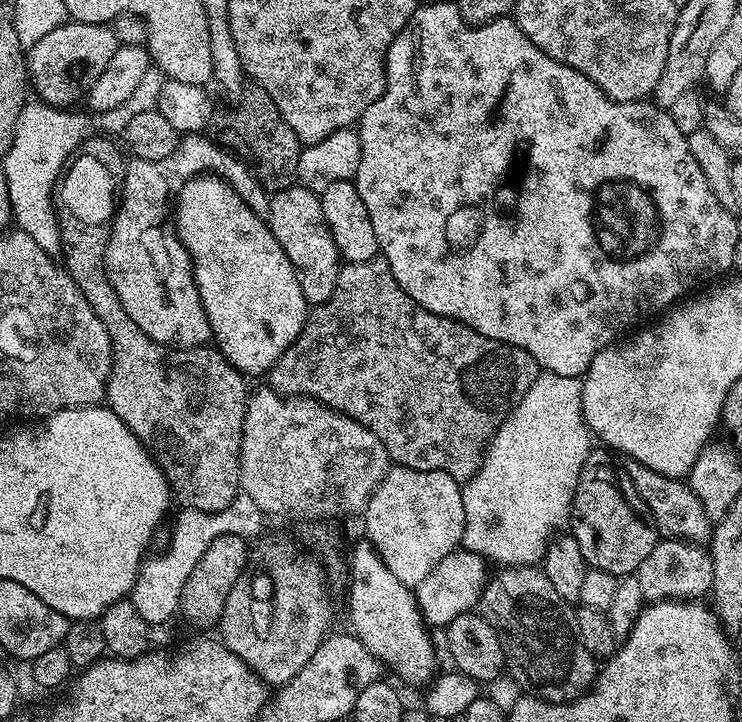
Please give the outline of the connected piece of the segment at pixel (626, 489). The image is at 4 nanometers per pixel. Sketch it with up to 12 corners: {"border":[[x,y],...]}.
{"border":[[589,451],[570,535],[589,568],[635,574],[658,533],[613,453]]}

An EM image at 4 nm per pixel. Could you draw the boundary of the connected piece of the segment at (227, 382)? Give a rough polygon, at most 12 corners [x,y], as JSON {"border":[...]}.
{"border":[[104,264],[66,271],[112,339],[107,407],[185,509],[241,493],[250,395],[208,346],[138,330]]}

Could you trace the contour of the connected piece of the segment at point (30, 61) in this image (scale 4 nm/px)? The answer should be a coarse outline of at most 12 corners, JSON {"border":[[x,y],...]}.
{"border":[[65,22],[27,49],[31,91],[71,109],[120,45]]}

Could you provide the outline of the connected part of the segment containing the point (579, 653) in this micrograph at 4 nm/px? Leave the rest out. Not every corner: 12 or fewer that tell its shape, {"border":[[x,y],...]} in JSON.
{"border":[[504,566],[478,608],[520,690],[565,704],[597,657],[536,566]]}

